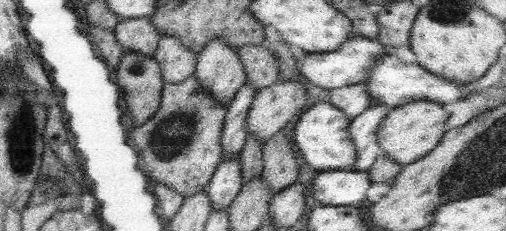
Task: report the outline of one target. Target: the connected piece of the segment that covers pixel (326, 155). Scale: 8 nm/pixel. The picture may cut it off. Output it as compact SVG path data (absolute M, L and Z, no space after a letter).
M317 101L298 117L293 127L293 144L309 168L319 171L348 170L355 160L355 148L349 137L350 120L329 102Z

